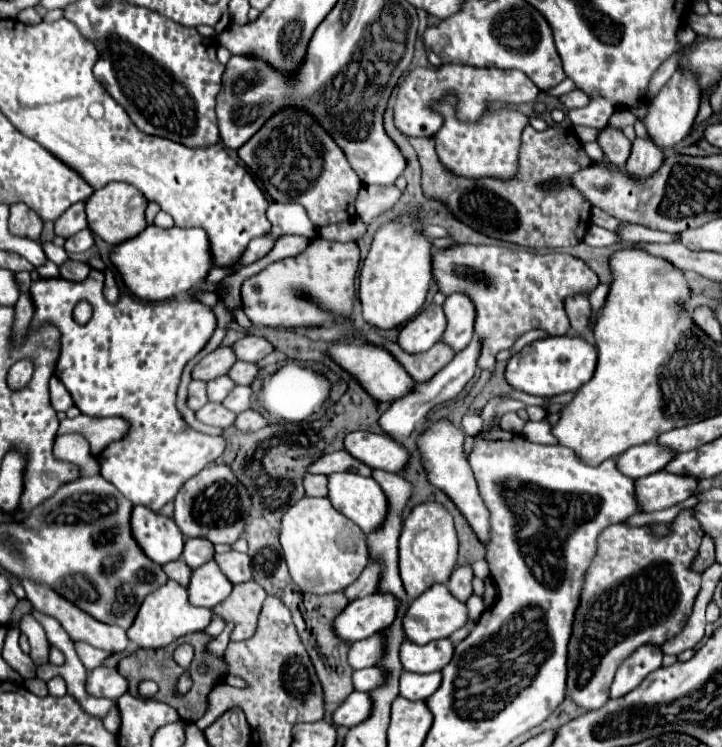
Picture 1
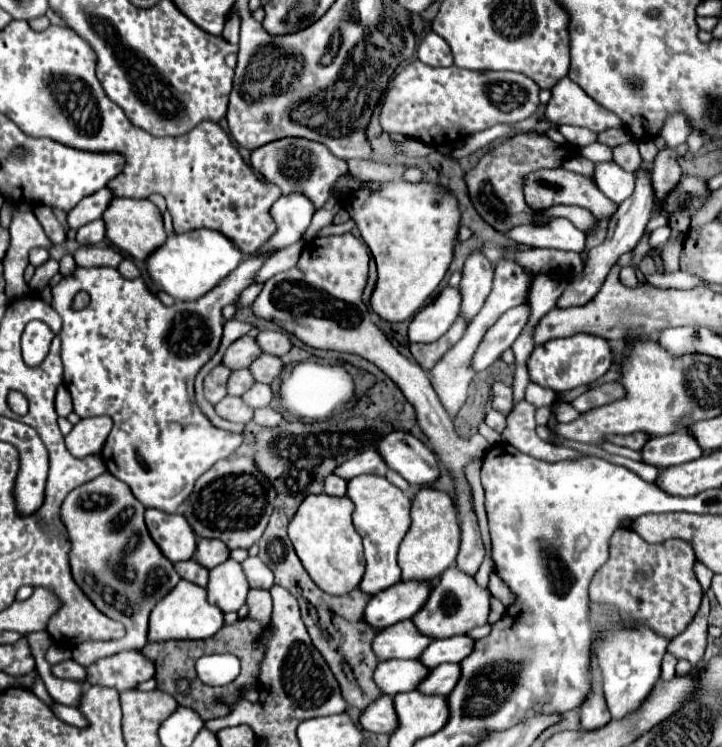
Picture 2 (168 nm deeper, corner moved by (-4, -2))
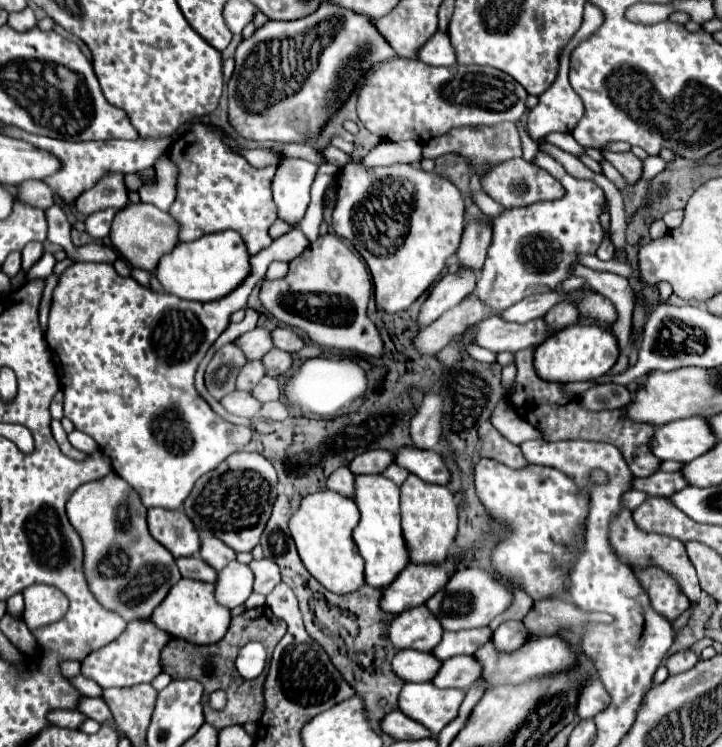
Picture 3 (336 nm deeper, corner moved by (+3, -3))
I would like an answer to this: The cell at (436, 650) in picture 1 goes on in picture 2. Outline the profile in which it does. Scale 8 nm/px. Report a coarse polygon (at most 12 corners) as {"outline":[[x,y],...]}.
{"outline":[[470,635],[434,639],[420,661],[434,669],[472,653]]}

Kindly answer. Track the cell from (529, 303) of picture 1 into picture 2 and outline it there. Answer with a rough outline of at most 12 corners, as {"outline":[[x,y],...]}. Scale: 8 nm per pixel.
{"outline":[[492,387],[492,409],[508,415],[514,407],[512,387]]}

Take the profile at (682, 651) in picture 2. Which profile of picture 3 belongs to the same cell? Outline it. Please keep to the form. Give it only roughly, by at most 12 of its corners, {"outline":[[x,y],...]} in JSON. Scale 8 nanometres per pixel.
{"outline":[[681,650],[667,658],[669,674],[681,674],[695,666],[699,656]]}

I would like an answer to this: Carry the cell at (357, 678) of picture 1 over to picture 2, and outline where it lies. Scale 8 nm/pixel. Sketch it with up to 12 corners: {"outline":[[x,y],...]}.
{"outline":[[388,659],[374,679],[386,695],[414,691],[430,669],[418,659]]}

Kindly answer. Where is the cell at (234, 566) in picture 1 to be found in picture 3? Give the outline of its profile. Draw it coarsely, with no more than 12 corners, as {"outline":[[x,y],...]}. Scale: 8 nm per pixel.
{"outline":[[253,560],[253,592],[267,596],[279,582],[279,568],[271,560]]}

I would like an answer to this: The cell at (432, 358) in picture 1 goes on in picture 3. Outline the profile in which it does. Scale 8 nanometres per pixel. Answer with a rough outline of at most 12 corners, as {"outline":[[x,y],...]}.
{"outline":[[475,294],[423,328],[413,346],[437,354],[483,318]]}

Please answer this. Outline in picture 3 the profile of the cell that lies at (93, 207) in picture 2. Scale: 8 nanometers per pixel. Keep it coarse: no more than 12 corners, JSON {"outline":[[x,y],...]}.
{"outline":[[107,174],[75,206],[89,216],[129,202],[123,174]]}

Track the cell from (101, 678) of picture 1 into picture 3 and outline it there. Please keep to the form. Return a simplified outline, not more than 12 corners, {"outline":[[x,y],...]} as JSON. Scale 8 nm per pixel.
{"outline":[[147,622],[91,652],[81,674],[101,688],[151,682],[171,636]]}

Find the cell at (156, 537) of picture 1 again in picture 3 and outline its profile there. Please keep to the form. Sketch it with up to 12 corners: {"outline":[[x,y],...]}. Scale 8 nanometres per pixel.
{"outline":[[149,508],[151,536],[173,558],[193,556],[199,536],[181,510]]}

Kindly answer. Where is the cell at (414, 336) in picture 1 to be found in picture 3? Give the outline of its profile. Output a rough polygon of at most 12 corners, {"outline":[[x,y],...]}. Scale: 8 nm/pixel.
{"outline":[[445,274],[427,296],[417,328],[425,328],[475,290],[475,274]]}

